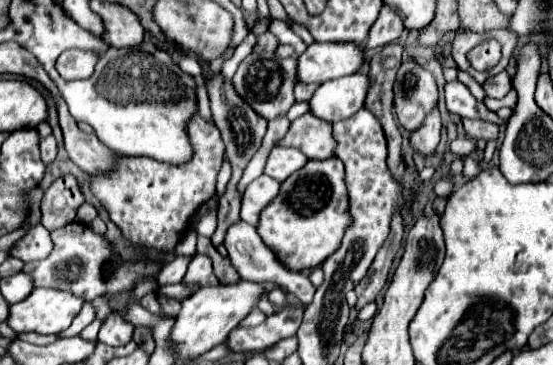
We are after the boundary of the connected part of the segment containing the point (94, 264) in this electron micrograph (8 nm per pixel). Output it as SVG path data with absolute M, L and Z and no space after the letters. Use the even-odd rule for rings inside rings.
M70 223L66 227L54 229L50 235L52 235L52 241L54 241L52 253L44 261L24 263L24 269L22 269L22 273L32 277L34 287L60 289L60 291L68 291L68 293L84 299L84 301L94 301L98 295L130 289L132 283L140 275L150 275L150 273L156 271L156 265L134 263L134 265L120 267L116 271L116 275L108 279L106 273L104 273L104 263L110 257L110 249L108 249L108 243L104 241L104 237L92 233L92 229L82 225L82 223Z

